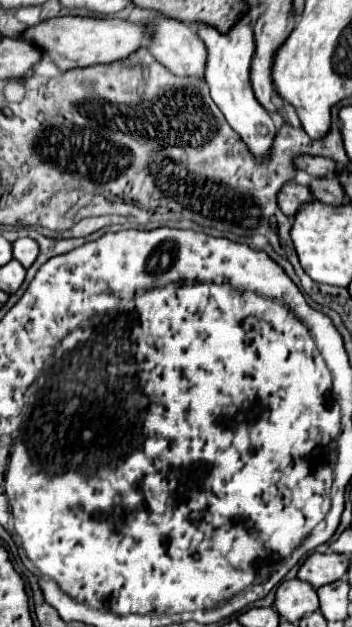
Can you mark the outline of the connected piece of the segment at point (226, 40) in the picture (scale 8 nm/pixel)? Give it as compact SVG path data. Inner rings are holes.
M244 16L228 34L220 34L218 30L212 30L212 26L198 26L198 36L208 48L206 82L210 86L210 96L214 104L220 108L232 130L242 138L242 142L246 142L256 162L268 160L272 142L276 138L276 128L270 114L266 114L266 110L262 110L258 102L254 102L254 92L250 90L250 58L254 56L254 34L250 28L250 18Z

